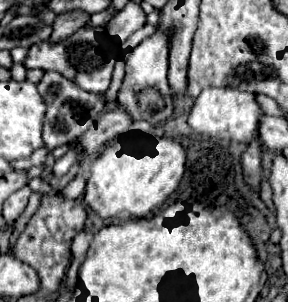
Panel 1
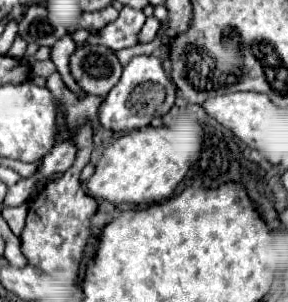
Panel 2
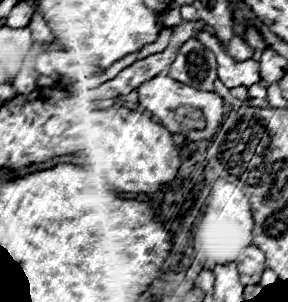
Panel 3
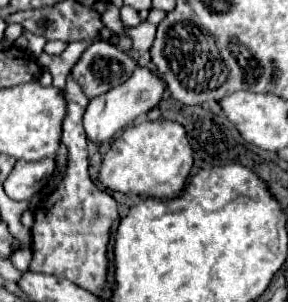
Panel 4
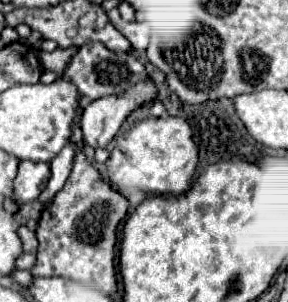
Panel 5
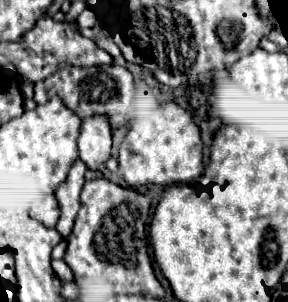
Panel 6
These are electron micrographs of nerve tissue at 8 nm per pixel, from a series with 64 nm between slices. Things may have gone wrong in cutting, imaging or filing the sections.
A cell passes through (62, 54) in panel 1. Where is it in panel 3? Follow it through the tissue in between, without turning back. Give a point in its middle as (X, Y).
(193, 64)

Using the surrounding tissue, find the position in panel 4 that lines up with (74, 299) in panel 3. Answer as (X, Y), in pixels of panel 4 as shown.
(238, 282)

